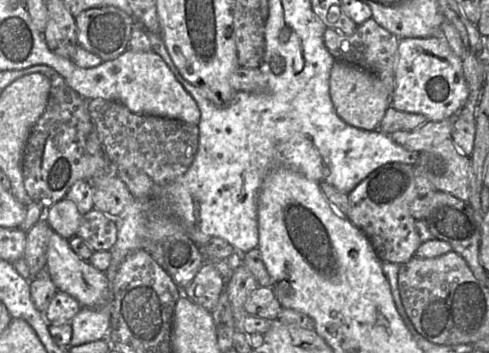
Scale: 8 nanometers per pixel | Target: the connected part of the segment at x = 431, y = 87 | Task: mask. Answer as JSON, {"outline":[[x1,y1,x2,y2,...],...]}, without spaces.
{"outline":[[442,34,399,40,395,88,391,97,391,106,396,110,422,114,427,121,441,121,455,116,465,104,468,94,462,59,453,53]]}

